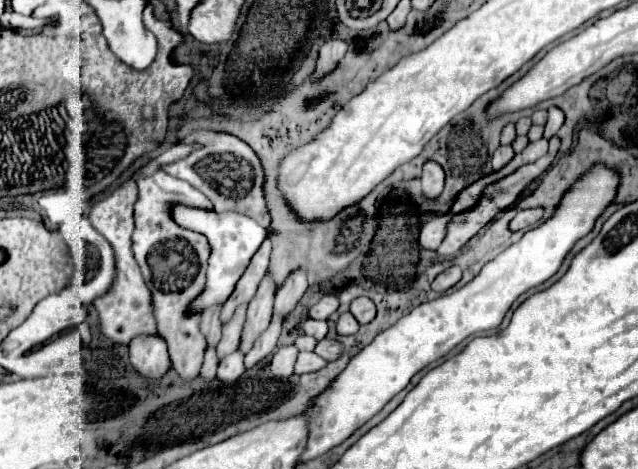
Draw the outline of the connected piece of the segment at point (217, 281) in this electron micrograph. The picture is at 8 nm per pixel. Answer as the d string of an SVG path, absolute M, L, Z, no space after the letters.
M173 206L171 214L175 216L179 226L183 226L187 230L193 230L193 232L205 234L209 244L211 244L211 258L209 258L209 268L207 268L207 288L203 290L203 294L199 298L195 298L193 308L195 310L205 310L205 308L209 308L217 302L225 302L227 296L235 288L235 282L245 272L249 260L253 258L253 254L257 252L261 242L267 238L267 230L261 228L253 218L249 218L245 214L237 214L237 212L217 214L213 210Z

